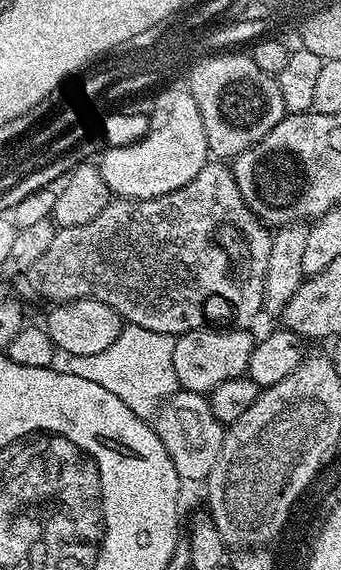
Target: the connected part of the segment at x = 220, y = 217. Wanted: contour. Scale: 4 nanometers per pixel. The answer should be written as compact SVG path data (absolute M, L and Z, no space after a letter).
M208 163L201 171L197 171L197 175L193 179L189 179L189 183L185 183L185 187L181 187L177 191L169 191L169 195L141 199L140 201L112 199L101 211L101 215L97 215L97 219L93 219L81 227L59 229L45 253L33 263L25 277L26 280L31 280L32 287L45 300L51 301L50 303L100 301L109 306L114 313L118 313L126 324L145 327L145 331L178 335L204 328L206 325L220 329L241 329L250 326L252 324L250 321L264 308L263 292L265 291L272 234L272 230L264 225L258 215L245 203L232 170L223 163Z

